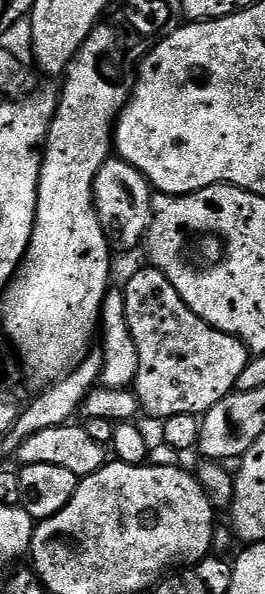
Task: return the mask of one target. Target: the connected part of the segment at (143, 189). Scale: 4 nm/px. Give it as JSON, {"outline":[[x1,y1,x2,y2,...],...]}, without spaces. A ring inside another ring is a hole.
{"outline":[[119,156,109,157,94,180,92,195,96,201,96,215,102,224,104,235,117,251,132,250,139,242,141,245,147,239,148,230,152,227,154,191,146,176,138,172,138,168,134,168]]}

